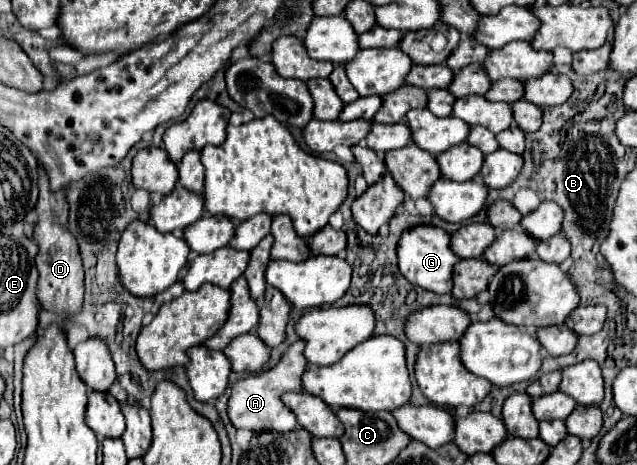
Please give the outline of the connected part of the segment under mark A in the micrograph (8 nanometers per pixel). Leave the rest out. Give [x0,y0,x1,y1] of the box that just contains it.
[229,339,307,433]

